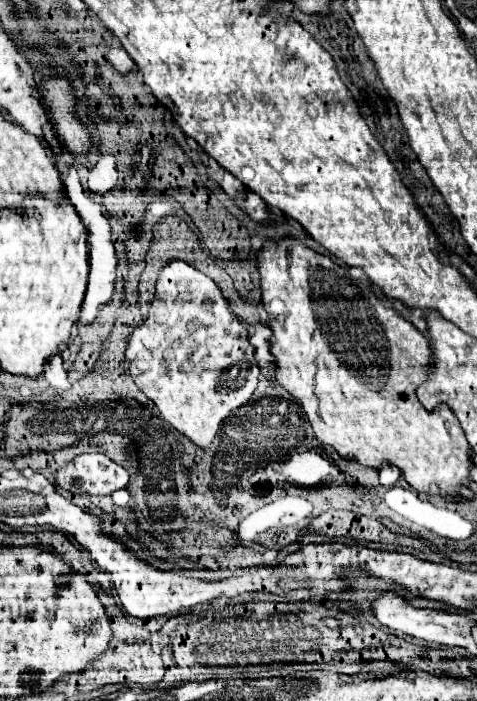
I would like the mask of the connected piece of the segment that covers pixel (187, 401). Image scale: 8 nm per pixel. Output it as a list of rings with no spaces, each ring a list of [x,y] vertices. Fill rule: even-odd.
[[[173,261],[163,267],[155,299],[149,307],[149,317],[141,327],[135,327],[125,355],[129,359],[135,385],[157,405],[167,423],[201,449],[213,443],[223,419],[233,409],[245,405],[259,383],[259,367],[255,367],[255,353],[249,343],[247,329],[229,311],[229,305],[213,279],[185,261]]]

